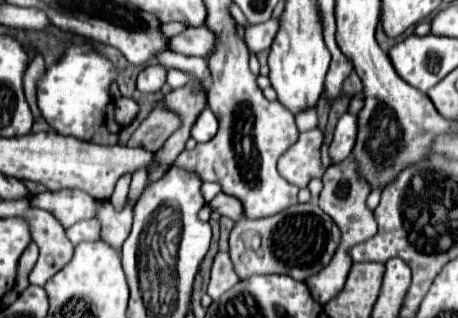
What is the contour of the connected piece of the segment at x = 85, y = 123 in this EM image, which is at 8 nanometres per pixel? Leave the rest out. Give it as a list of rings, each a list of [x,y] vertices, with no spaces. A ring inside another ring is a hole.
[[[70,45],[66,55],[48,67],[38,81],[38,107],[42,117],[62,135],[72,135],[80,141],[94,141],[96,145],[116,145],[122,127],[114,117],[114,103],[108,93],[114,77],[116,67],[90,45]]]

